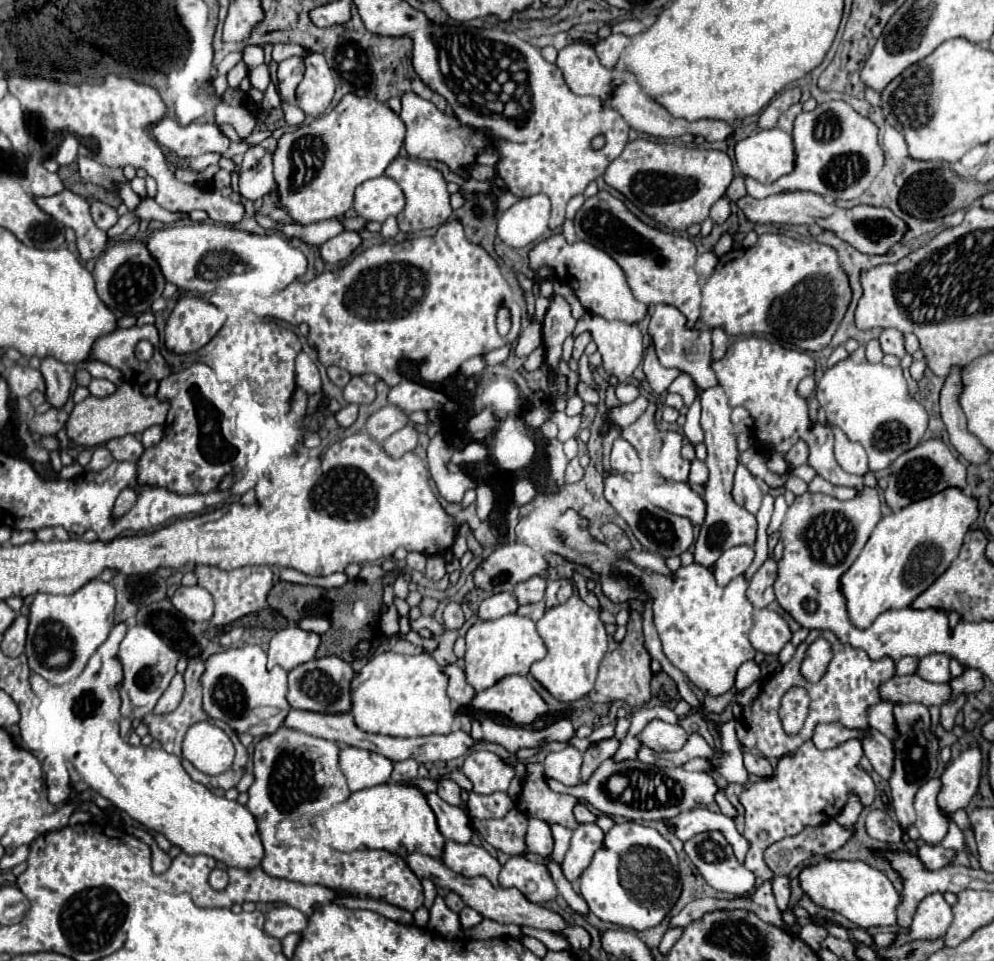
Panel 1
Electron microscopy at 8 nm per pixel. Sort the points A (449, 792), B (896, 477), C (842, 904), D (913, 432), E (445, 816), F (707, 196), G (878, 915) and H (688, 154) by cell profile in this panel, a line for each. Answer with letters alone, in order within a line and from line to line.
A
B
C G
D
E
F H

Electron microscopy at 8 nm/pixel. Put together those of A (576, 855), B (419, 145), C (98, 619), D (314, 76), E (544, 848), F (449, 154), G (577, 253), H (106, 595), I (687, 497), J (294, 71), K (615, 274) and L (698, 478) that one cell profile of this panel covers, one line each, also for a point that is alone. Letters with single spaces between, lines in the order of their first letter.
A
B F
C H
D
E
G K
I
J
L

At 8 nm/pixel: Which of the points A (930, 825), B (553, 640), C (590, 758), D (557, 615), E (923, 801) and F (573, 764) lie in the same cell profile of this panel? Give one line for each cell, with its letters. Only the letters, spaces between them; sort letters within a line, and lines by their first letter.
A E
B D
C
F

